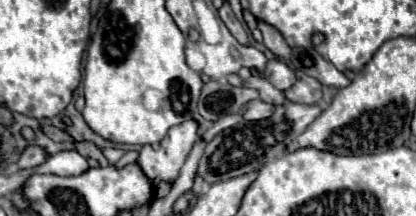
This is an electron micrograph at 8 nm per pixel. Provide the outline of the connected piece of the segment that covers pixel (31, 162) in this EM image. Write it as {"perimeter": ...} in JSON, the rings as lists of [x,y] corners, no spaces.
{"perimeter":[[[30,144],[30,146],[22,152],[22,156],[20,156],[20,160],[18,160],[18,166],[20,166],[20,168],[36,168],[38,164],[44,164],[46,158],[48,158],[48,154],[46,154],[46,150],[44,150],[42,146]]]}

